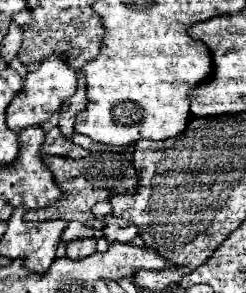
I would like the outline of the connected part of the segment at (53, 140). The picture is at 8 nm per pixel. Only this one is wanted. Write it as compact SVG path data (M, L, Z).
M53 128L51 132L47 132L47 138L45 138L45 144L41 148L42 156L63 156L70 159L82 159L90 154L88 149L81 148L71 140L67 140L65 136L61 136L59 128Z

